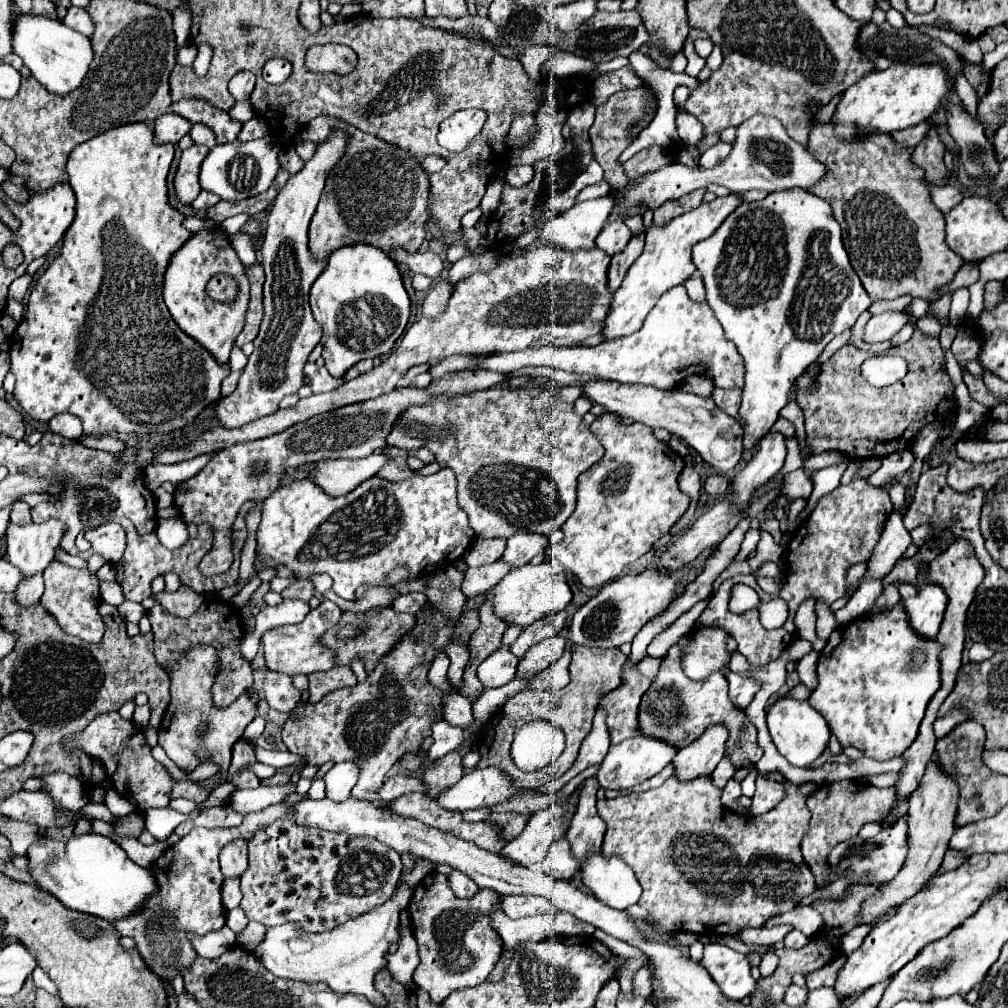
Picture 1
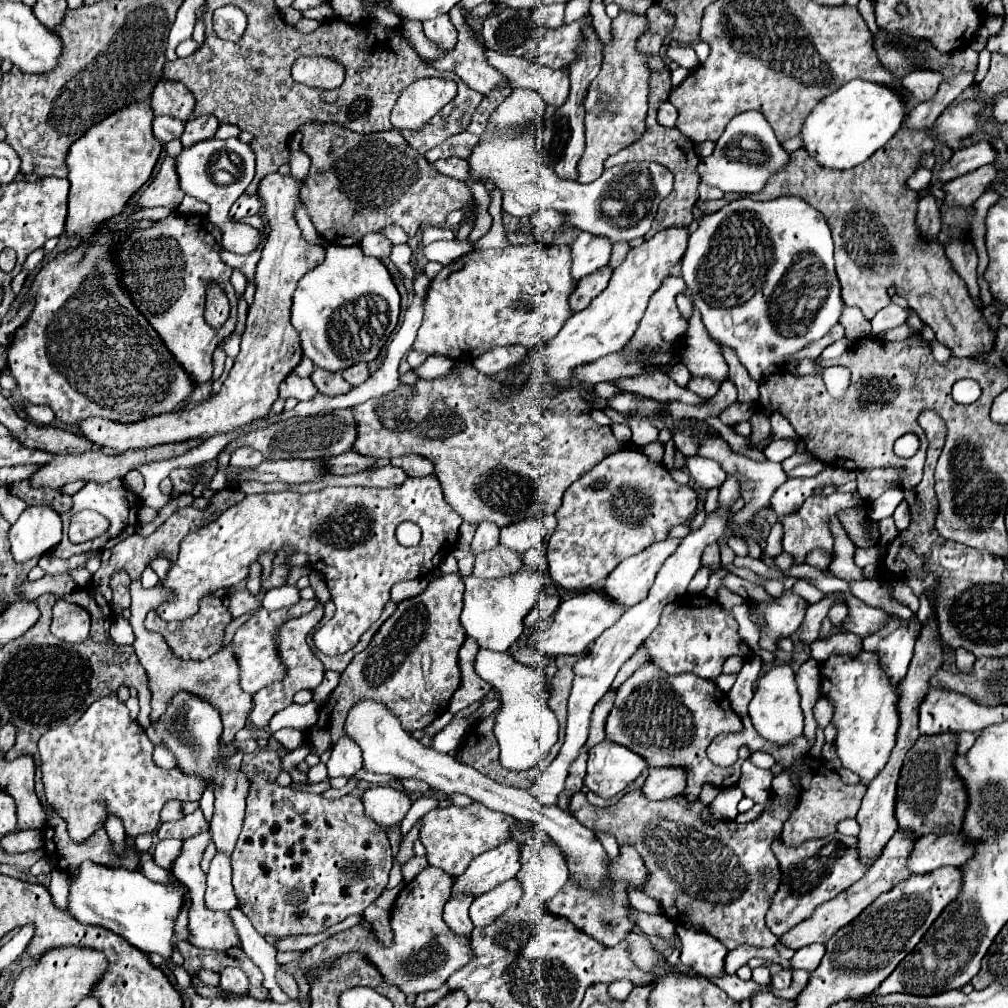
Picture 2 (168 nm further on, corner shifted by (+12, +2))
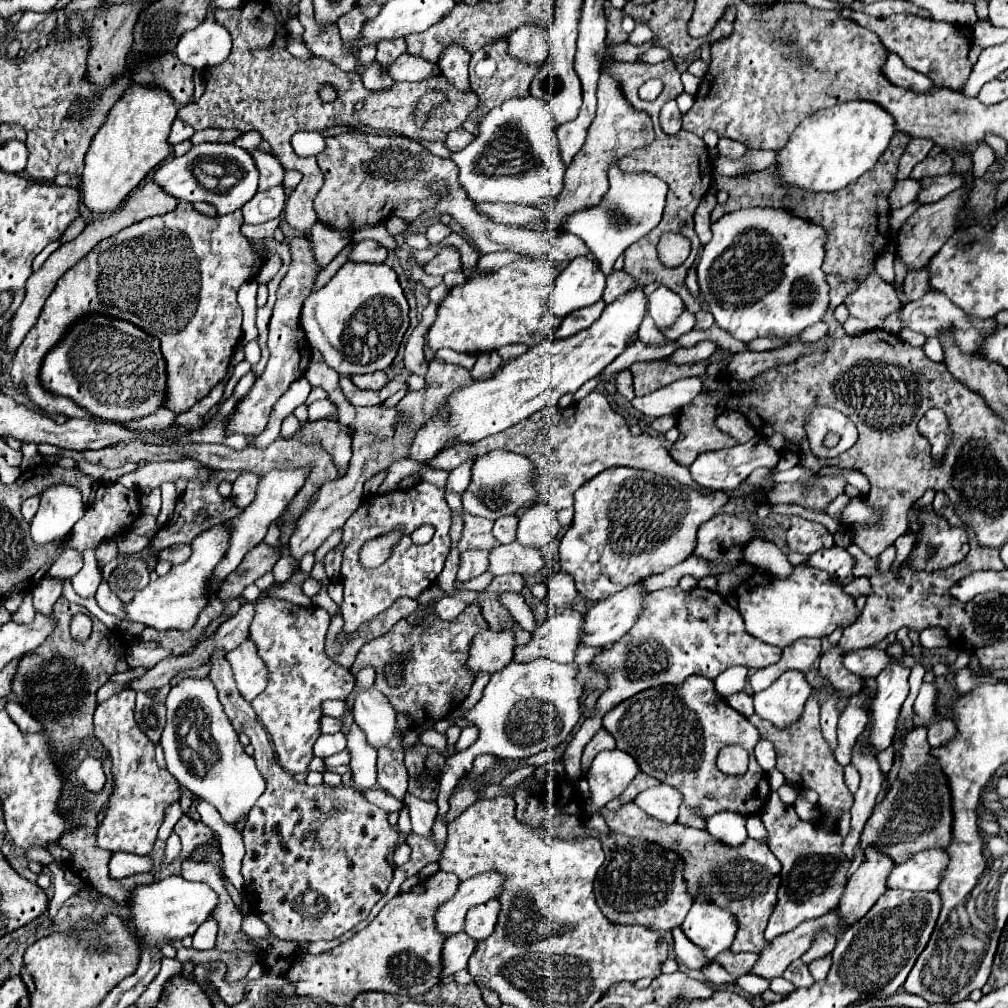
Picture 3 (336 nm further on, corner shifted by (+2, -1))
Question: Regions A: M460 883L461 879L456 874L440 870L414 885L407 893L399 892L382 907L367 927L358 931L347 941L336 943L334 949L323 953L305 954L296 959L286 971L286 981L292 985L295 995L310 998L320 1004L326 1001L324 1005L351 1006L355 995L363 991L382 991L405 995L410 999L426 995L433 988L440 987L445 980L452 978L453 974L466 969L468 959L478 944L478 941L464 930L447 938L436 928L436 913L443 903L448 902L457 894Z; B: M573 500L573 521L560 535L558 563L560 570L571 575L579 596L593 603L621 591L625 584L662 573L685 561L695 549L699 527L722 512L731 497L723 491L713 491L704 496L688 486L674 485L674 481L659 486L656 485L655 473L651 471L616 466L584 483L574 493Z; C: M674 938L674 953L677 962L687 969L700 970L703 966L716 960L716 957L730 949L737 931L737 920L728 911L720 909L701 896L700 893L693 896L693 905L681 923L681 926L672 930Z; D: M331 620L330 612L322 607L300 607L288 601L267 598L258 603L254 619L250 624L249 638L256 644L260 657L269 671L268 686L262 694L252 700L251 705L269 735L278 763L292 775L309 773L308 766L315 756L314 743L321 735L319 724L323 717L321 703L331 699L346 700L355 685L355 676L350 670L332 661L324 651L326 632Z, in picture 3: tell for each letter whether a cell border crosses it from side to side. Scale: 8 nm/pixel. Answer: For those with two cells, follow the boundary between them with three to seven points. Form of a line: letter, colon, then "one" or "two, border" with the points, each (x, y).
A: two, border (447, 938), (443, 943), (441, 951), (443, 964), (441, 975), (445, 979)
B: one
C: two, border (681, 926), (683, 934), (709, 961)
D: one

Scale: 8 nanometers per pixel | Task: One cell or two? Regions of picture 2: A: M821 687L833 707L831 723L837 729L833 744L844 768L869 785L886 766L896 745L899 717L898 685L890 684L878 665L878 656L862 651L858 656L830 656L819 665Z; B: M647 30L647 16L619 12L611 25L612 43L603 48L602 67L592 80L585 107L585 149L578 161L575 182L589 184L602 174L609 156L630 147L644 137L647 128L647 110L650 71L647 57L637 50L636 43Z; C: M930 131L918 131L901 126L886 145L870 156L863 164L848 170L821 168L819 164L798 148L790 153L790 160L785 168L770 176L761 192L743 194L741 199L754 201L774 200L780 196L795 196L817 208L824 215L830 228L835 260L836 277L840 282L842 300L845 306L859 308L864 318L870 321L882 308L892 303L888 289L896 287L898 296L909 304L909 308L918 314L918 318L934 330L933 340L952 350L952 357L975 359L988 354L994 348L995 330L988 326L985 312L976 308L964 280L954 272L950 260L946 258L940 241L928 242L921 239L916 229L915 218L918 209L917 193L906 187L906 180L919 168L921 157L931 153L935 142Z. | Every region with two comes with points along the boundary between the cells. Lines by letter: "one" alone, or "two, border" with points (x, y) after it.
A: one
B: one
C: one

